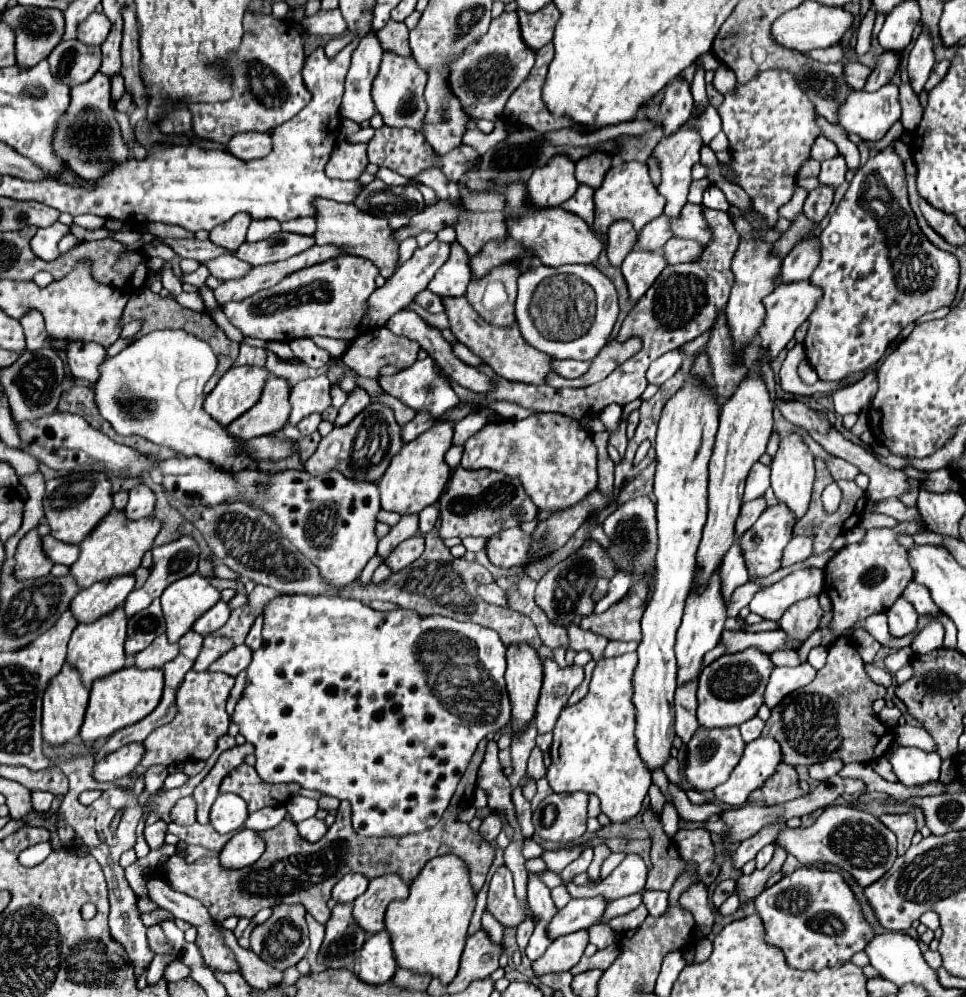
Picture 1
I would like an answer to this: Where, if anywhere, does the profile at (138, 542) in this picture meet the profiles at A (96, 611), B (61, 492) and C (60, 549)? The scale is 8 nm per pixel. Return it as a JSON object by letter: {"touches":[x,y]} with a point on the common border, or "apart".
{"A":{"touches":[105,580]},"B":{"touches":[94,527]},"C":{"touches":[77,556]}}

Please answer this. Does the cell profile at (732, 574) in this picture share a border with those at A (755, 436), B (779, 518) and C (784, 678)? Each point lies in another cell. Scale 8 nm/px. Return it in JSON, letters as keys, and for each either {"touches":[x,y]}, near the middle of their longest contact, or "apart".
{"A":{"touches":[727,551]},"B":{"touches":[744,557]},"C":"apart"}

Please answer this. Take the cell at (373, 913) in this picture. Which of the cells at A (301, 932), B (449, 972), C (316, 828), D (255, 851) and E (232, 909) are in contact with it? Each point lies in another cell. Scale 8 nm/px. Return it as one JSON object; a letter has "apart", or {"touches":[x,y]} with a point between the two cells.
{"A":"apart","B":{"touches":[391,902]},"C":"apart","D":"apart","E":{"touches":[391,873]}}

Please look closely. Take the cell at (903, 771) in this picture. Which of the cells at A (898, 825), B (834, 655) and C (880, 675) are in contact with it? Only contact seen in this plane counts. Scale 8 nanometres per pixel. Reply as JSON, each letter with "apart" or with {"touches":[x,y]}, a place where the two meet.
{"A":"apart","B":{"touches":[888,749]},"C":"apart"}

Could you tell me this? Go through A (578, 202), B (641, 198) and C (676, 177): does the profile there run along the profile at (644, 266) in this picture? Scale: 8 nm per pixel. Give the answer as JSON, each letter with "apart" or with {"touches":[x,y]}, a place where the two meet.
{"A":"apart","B":"apart","C":"apart"}

